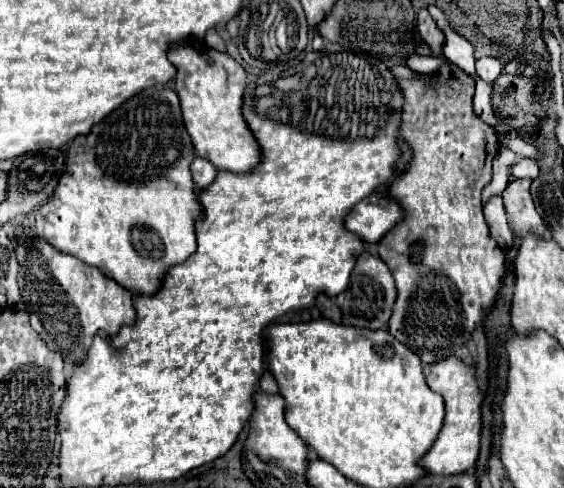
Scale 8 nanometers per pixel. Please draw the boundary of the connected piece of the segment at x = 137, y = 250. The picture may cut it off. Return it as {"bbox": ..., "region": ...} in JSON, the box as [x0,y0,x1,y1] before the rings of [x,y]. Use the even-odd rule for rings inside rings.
{"bbox":[36,85,202,293],"region":[[[156,85],[156,87],[148,87],[144,91],[140,91],[136,97],[130,97],[128,101],[124,101],[124,105],[120,105],[118,109],[114,109],[108,117],[104,117],[104,121],[100,121],[98,125],[92,127],[92,131],[84,137],[76,137],[68,149],[66,149],[66,163],[64,163],[64,173],[50,197],[50,201],[40,207],[36,211],[36,233],[44,239],[48,239],[52,245],[56,245],[58,251],[68,253],[78,257],[80,261],[98,267],[102,273],[106,273],[108,277],[114,277],[116,283],[120,283],[122,287],[126,287],[130,293],[154,293],[160,283],[162,283],[162,273],[176,263],[182,263],[188,255],[194,253],[196,249],[196,233],[194,233],[194,219],[196,215],[200,215],[202,211],[198,209],[198,201],[196,201],[196,191],[194,191],[194,183],[192,183],[192,175],[190,175],[190,163],[194,159],[194,147],[190,141],[190,135],[186,133],[184,121],[182,121],[182,111],[180,111],[180,101],[174,89],[166,87],[166,85]]]}

